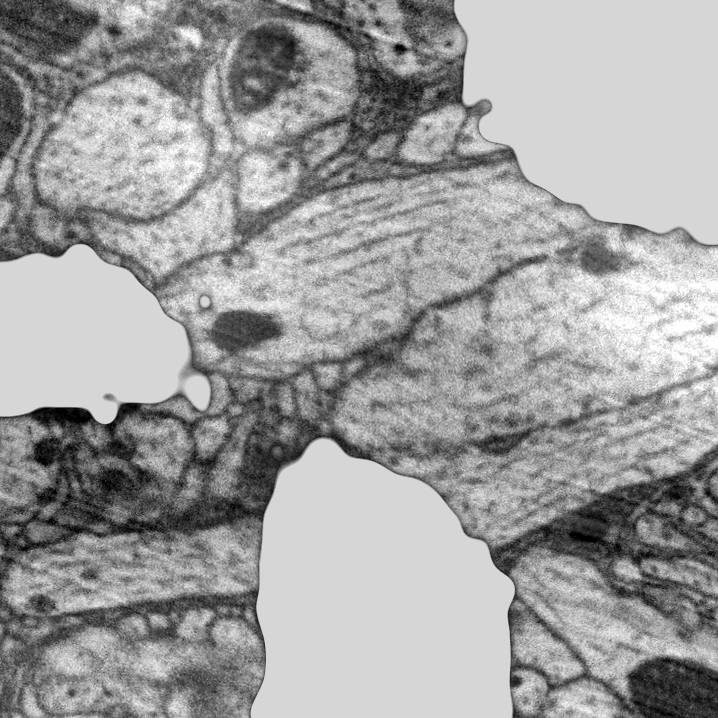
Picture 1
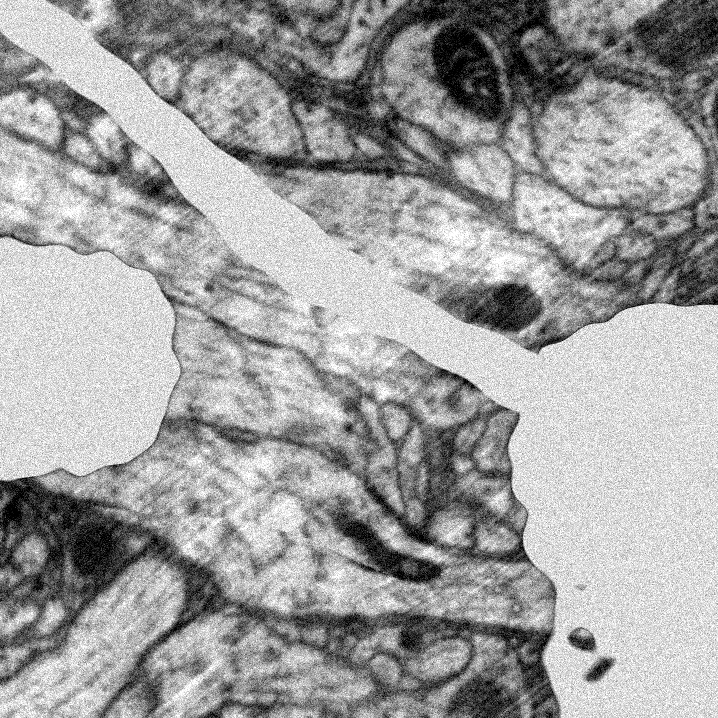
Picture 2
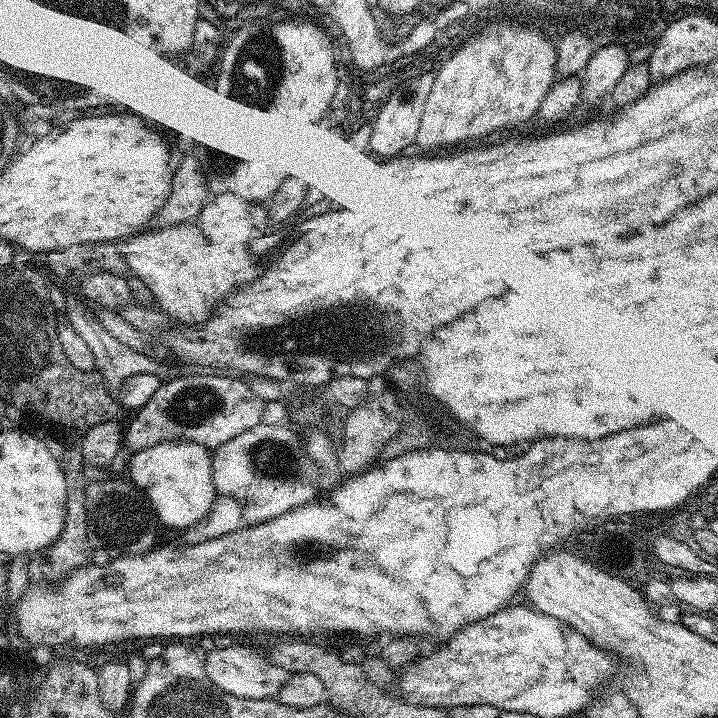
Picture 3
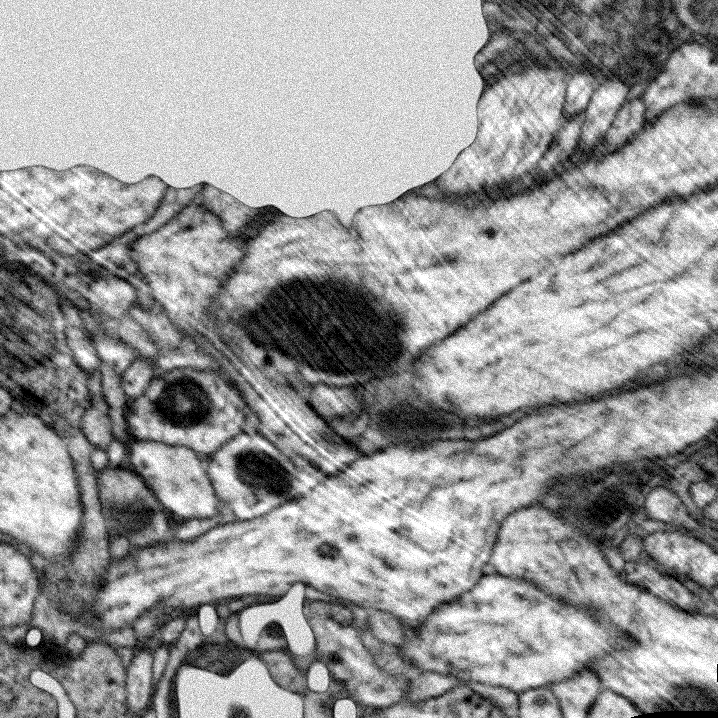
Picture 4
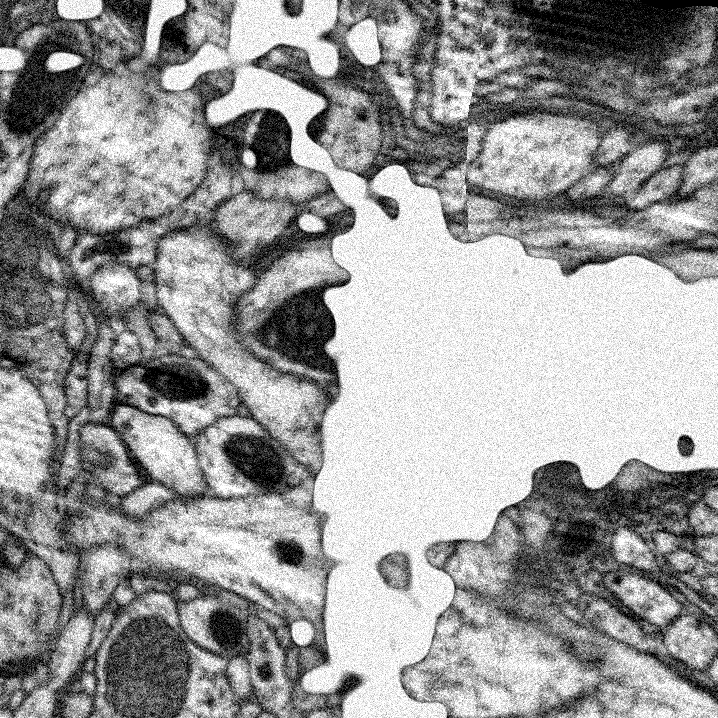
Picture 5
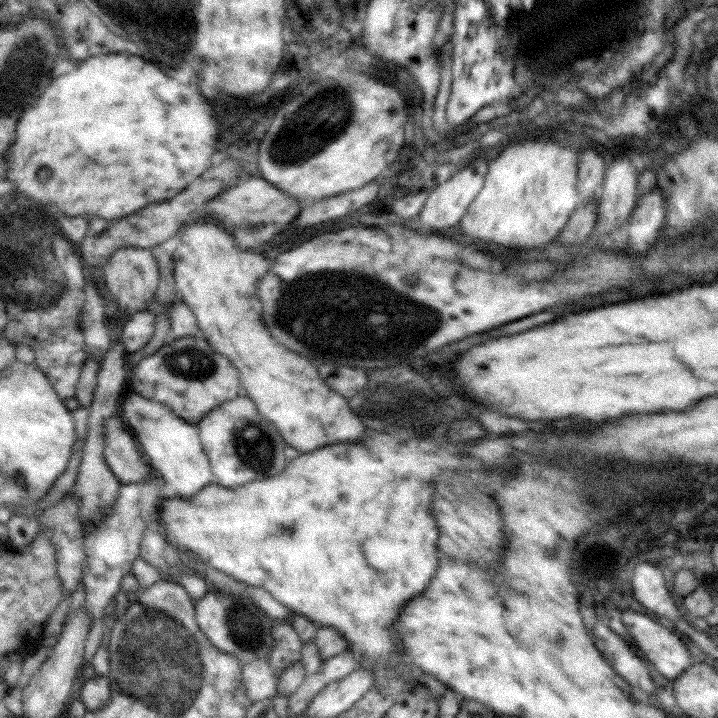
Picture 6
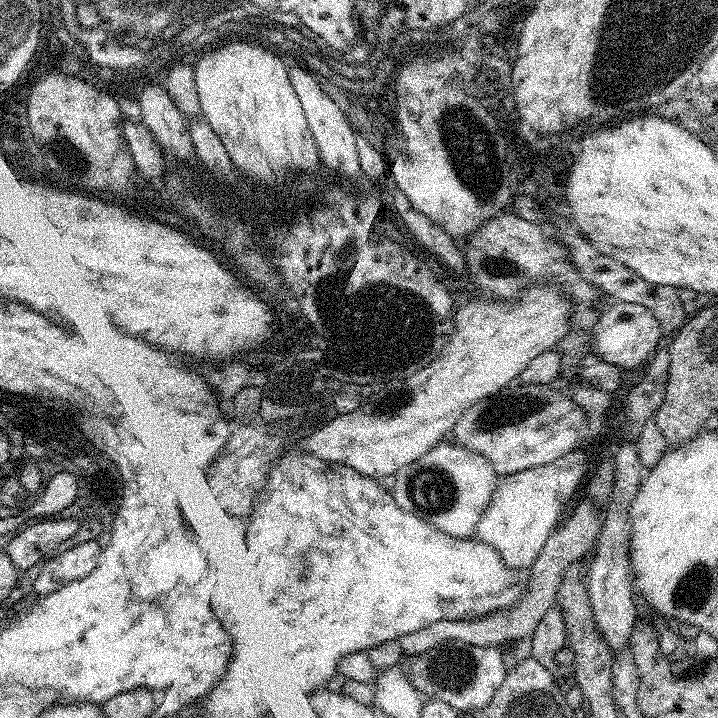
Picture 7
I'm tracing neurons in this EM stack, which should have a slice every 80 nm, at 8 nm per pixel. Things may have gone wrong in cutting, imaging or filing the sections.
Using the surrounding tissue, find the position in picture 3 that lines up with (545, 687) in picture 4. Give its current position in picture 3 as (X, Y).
(583, 717)

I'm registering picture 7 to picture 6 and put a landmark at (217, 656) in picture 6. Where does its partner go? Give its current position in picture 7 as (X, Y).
(484, 705)

